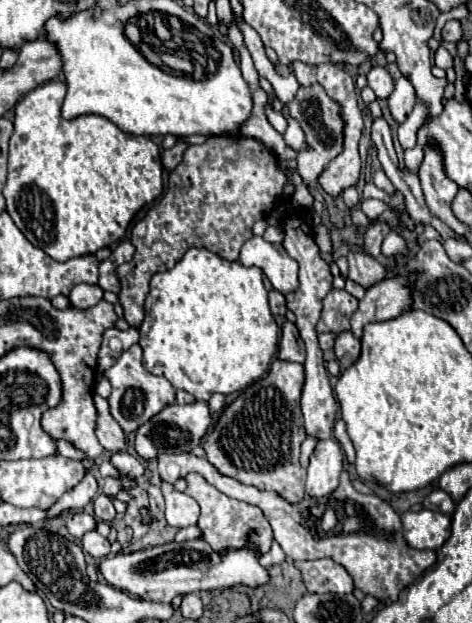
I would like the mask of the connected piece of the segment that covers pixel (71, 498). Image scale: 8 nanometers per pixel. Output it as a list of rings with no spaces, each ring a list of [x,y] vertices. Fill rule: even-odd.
[[[87,473],[77,487],[73,487],[71,491],[67,491],[57,499],[57,503],[47,511],[47,517],[51,519],[69,509],[83,509],[95,497],[95,493],[97,493],[97,481],[91,473]]]

